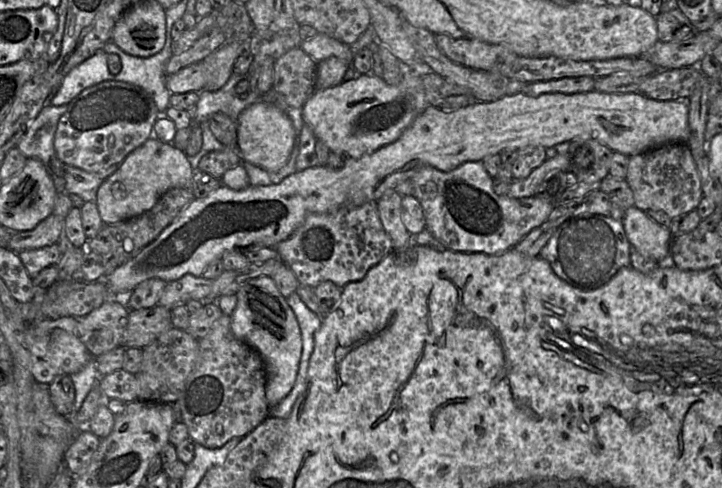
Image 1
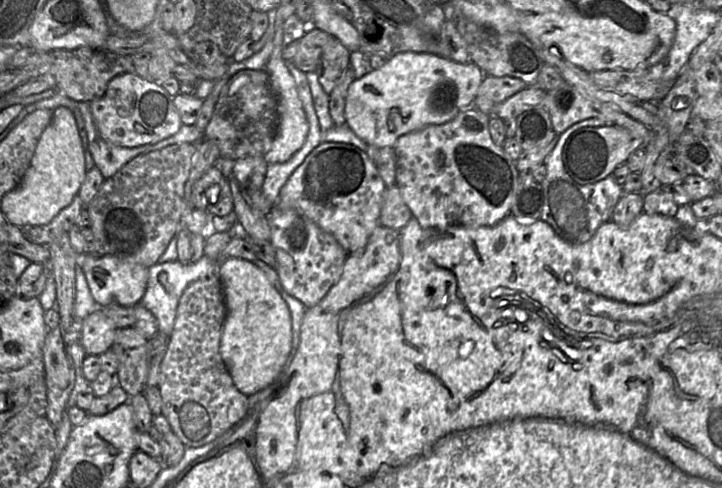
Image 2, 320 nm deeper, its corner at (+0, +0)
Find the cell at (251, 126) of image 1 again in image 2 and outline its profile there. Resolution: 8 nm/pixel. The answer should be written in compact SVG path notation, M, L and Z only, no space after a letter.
M274 46L266 63L265 71L269 76L270 86L278 102L278 122L270 150L264 155L268 164L288 161L304 144L309 131L309 124L299 99L295 81L291 76L285 60L282 58L282 46Z

